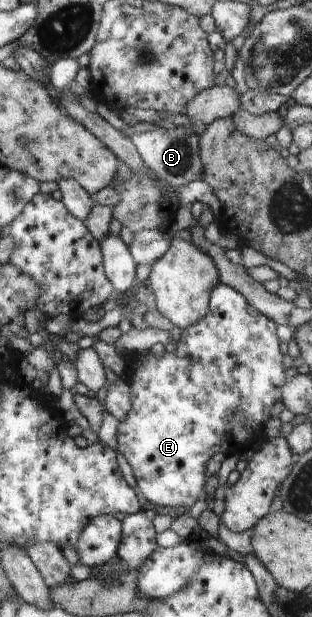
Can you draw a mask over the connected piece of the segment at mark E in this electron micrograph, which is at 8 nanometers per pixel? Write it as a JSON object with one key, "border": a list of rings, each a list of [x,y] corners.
{"border":[[[219,284],[218,287],[211,294],[210,299],[210,312],[205,318],[198,320],[197,323],[184,328],[181,331],[179,340],[176,342],[177,350],[174,353],[164,356],[154,356],[152,352],[147,352],[145,357],[141,357],[140,365],[135,369],[133,373],[133,382],[129,384],[133,397],[131,402],[133,405],[129,410],[129,416],[118,424],[117,433],[117,450],[121,451],[121,454],[125,456],[129,466],[133,471],[133,478],[141,491],[141,494],[145,496],[145,500],[148,500],[152,507],[154,506],[181,506],[188,508],[203,494],[203,486],[205,486],[205,469],[209,458],[216,452],[223,452],[223,454],[232,455],[233,453],[239,454],[243,449],[248,448],[253,442],[257,443],[262,441],[265,436],[257,436],[263,434],[263,426],[265,422],[269,420],[269,412],[271,412],[271,406],[275,404],[275,400],[282,396],[282,386],[285,384],[285,370],[283,370],[283,364],[281,364],[281,352],[279,352],[279,340],[277,340],[276,322],[271,320],[270,317],[266,317],[263,313],[260,313],[254,305],[250,304],[250,301],[238,293],[235,289],[228,287],[224,284]]]}

